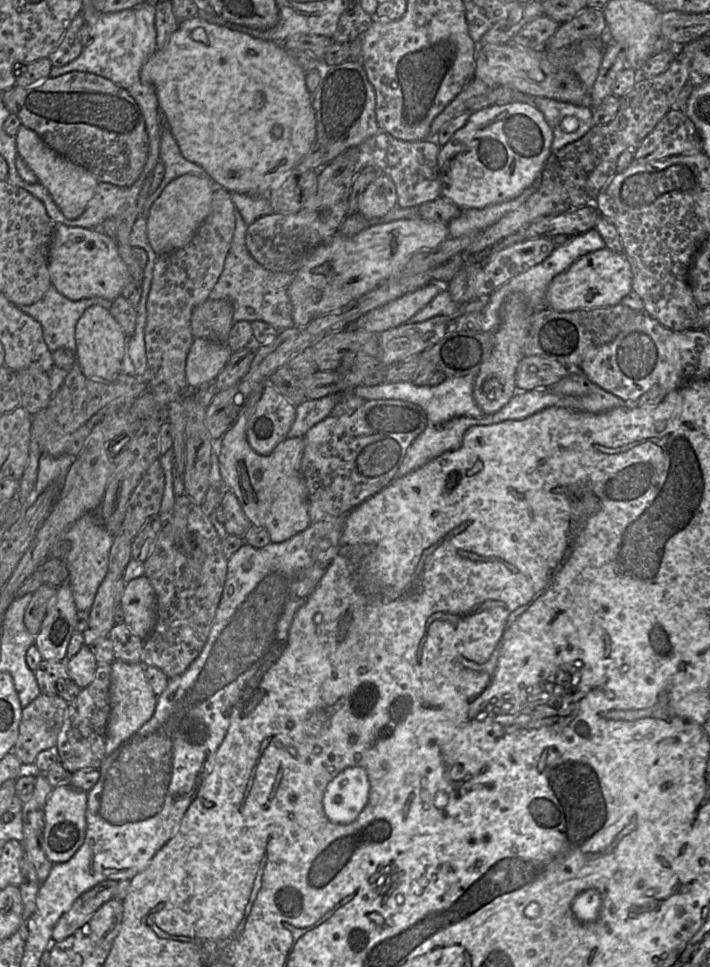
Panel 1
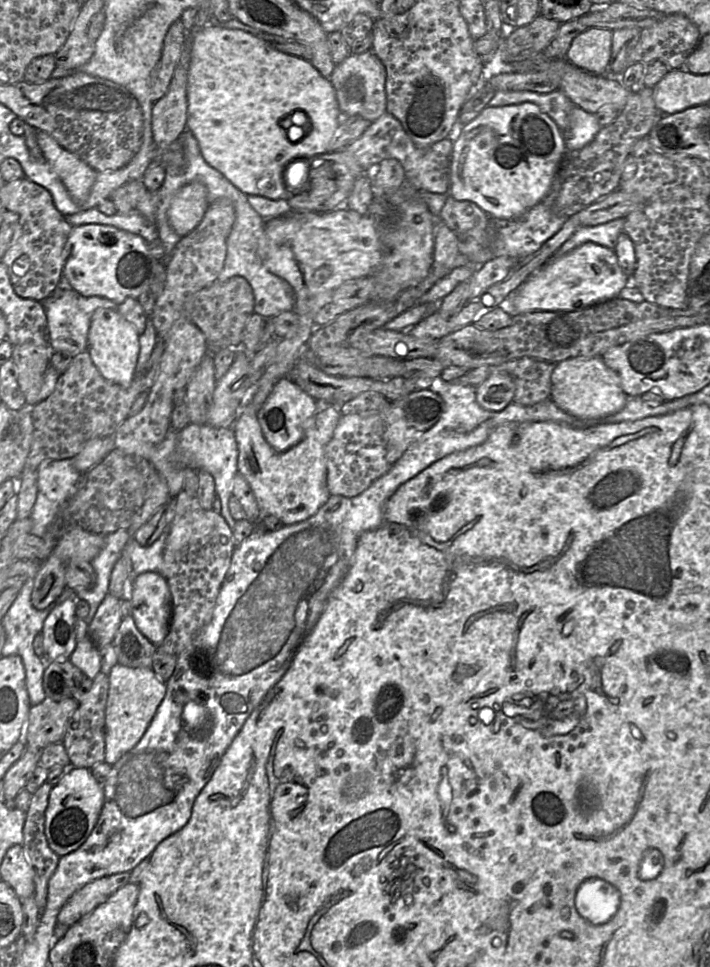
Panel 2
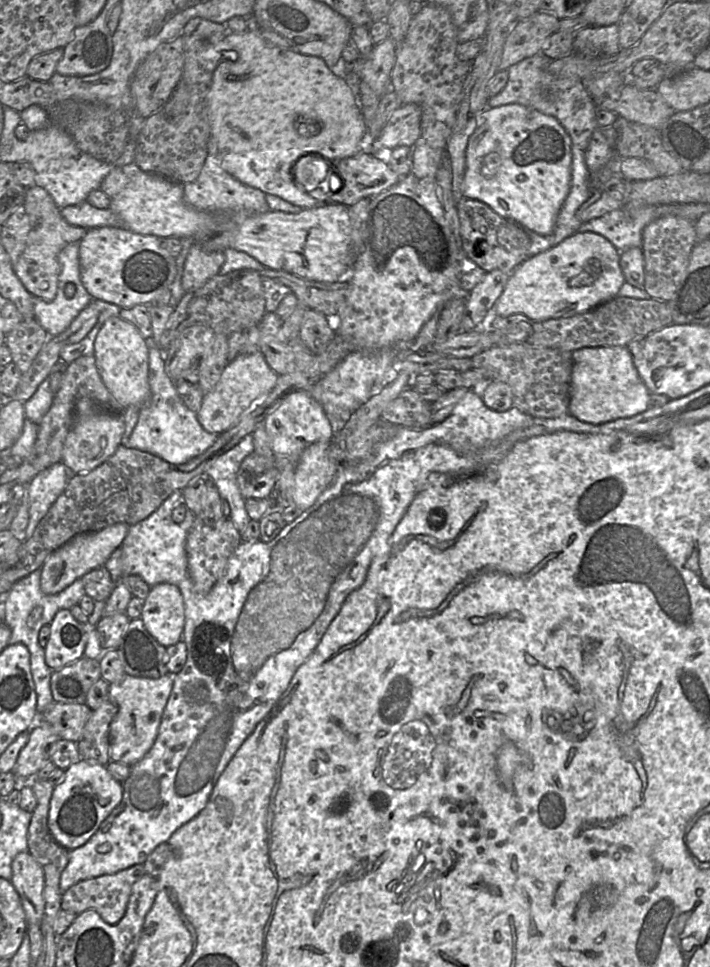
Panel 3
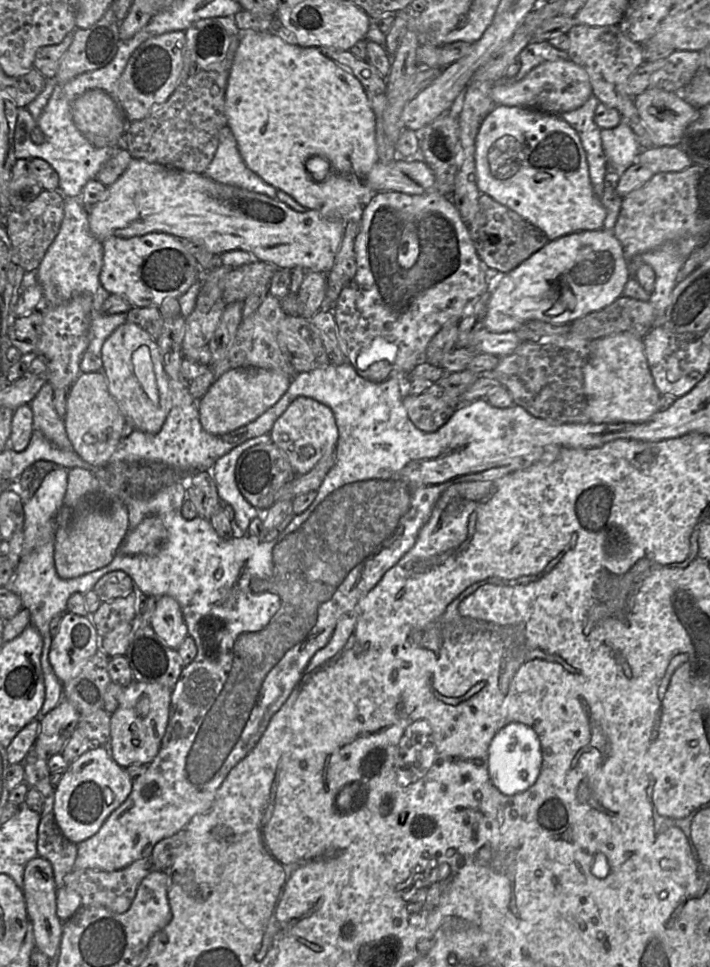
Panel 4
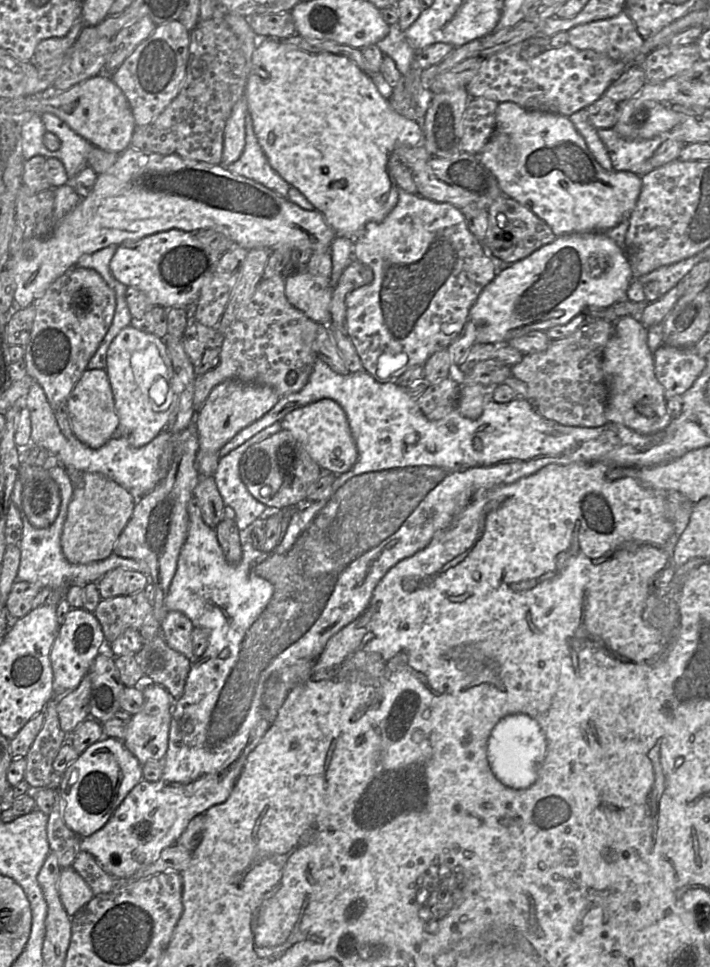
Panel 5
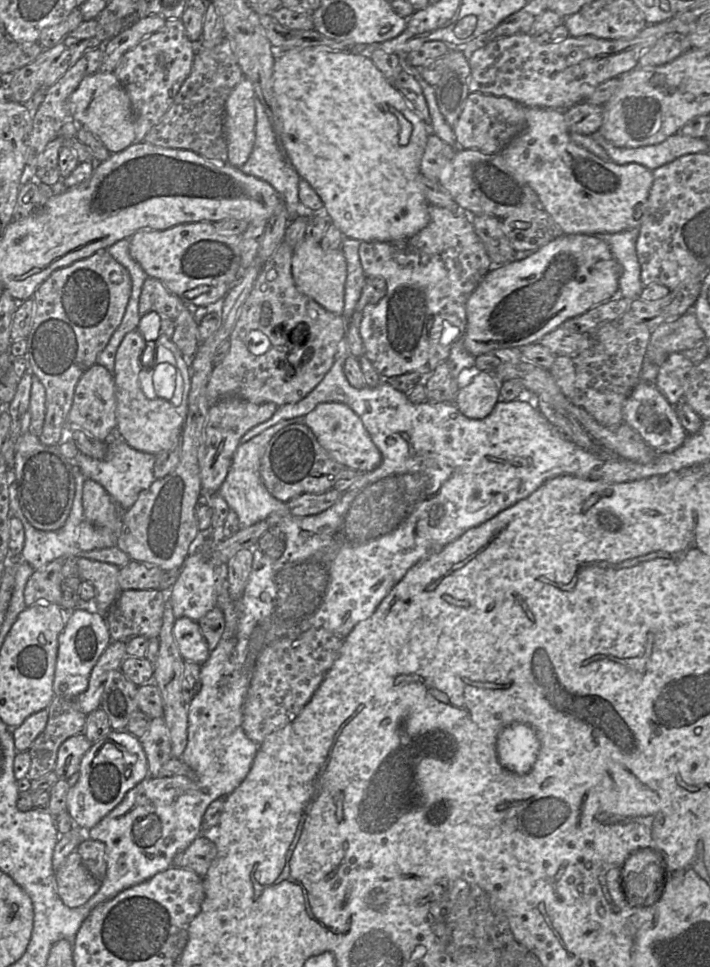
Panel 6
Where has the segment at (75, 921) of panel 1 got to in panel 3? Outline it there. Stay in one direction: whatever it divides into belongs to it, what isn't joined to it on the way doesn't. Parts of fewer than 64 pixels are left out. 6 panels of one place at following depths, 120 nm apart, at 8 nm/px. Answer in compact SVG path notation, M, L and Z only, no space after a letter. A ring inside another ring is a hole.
M135 864L115 873L79 881L62 893L61 909L76 915L93 909L109 924L118 923L124 916L133 884L145 874L143 864Z

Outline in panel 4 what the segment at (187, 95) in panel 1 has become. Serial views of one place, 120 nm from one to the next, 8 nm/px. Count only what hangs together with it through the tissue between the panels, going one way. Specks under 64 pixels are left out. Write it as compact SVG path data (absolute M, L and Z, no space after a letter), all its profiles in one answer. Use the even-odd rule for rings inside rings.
M242 31L239 46L230 70L225 92L225 114L227 127L232 131L238 150L246 166L260 176L266 183L277 190L284 191L293 197L307 210L316 210L324 218L347 220L358 216L359 212L377 193L367 186L365 179L373 165L378 162L376 147L376 119L367 95L360 81L348 70L340 67L334 60L324 55L316 47L301 47L294 40L286 41L277 34L255 31ZM311 159L312 174L307 170L306 163Z

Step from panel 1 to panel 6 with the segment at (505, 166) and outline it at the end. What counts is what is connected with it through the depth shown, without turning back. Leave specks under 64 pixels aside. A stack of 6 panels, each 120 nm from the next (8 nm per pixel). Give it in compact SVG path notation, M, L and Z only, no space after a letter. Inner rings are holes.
M526 107L525 129L500 152L506 166L537 193L540 205L552 216L563 234L596 235L639 228L653 183L653 172L637 163L619 165L610 159L601 159L574 143L563 111Z

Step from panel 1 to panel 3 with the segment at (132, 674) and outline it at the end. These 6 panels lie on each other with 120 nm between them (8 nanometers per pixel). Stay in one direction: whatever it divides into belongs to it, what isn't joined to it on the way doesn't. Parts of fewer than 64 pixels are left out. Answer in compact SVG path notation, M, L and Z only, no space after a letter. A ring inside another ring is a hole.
M168 674L158 679L126 675L118 684L110 684L110 700L117 706L117 713L110 724L110 760L132 766L152 748L163 711L173 688L173 676Z

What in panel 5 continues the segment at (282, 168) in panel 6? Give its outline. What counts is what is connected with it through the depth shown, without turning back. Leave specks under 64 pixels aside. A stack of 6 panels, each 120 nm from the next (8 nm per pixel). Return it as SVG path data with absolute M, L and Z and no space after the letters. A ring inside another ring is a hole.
M248 111L245 118L245 147L239 159L227 166L231 173L251 179L287 198L290 185L269 164L253 130Z

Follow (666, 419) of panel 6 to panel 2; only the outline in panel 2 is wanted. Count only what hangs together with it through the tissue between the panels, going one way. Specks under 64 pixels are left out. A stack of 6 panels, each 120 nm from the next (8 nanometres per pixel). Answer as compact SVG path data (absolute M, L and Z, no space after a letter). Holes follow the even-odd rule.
M600 356L574 357L557 363L551 375L550 398L565 412L579 419L598 419L622 410L629 396L621 387L618 373L609 368Z

